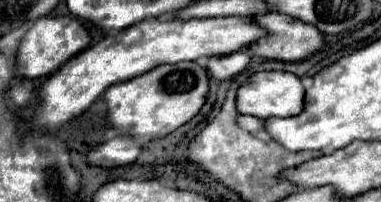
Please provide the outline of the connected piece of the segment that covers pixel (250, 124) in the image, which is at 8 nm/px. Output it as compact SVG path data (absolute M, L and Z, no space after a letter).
M241 115L239 121L241 121L241 125L243 125L245 131L253 133L255 137L263 137L265 141L269 139L269 135L267 135L267 131L265 131L265 121L261 121L261 119L257 119L257 117L251 117L251 115Z

